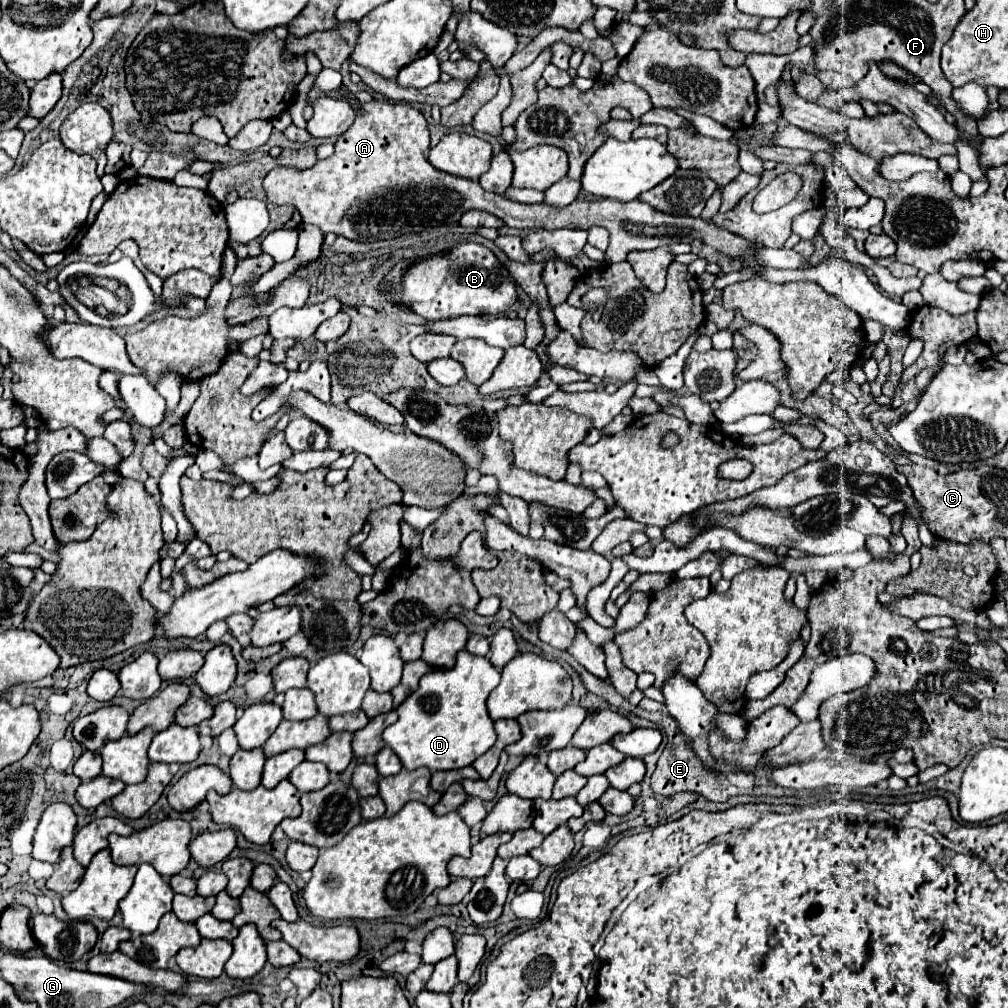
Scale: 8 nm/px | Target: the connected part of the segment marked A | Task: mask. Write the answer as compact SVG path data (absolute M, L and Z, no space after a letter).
M371 101L363 105L363 113L355 117L355 123L347 129L345 135L341 135L335 143L335 153L327 159L317 161L309 169L297 169L297 167L277 167L271 169L263 181L263 189L267 193L267 199L273 205L293 205L299 209L303 215L305 223L311 225L301 225L299 227L299 247L297 253L291 261L279 263L273 269L269 269L259 283L253 289L247 290L246 295L257 295L263 291L269 291L271 287L279 285L285 277L289 277L299 263L307 263L315 257L321 255L321 245L323 245L323 233L335 233L343 235L351 241L381 241L381 239L393 239L405 233L419 233L427 231L435 225L443 223L457 223L465 211L479 209L497 215L505 225L509 227L519 227L519 229L589 229L593 225L601 225L611 233L611 247L609 247L609 257L605 257L607 263L617 263L625 261L625 257L633 249L655 249L655 247L665 247L669 243L691 243L693 239L703 239L707 245L715 247L719 253L729 255L729 257L741 257L745 261L753 261L751 251L753 245L745 241L743 237L737 237L729 233L727 229L717 229L713 223L705 223L701 217L675 217L661 213L653 209L651 205L633 199L633 201L573 201L567 207L549 207L543 203L537 205L523 205L511 199L505 199L503 195L483 191L477 181L461 179L455 175L447 175L439 169L435 169L429 159L429 129L425 117L409 107L407 103L385 103L385 101Z

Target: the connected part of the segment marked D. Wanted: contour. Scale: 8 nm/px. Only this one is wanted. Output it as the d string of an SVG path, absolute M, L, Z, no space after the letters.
M461 649L457 653L457 663L451 669L431 669L421 677L421 683L417 691L413 691L399 707L399 719L389 725L383 733L385 743L397 753L401 759L403 767L413 771L419 767L427 767L433 771L449 771L449 769L459 769L471 765L479 755L483 755L493 743L495 743L495 729L493 729L493 719L487 713L485 701L493 687L499 683L499 669L491 665L487 657L471 655L469 651Z

